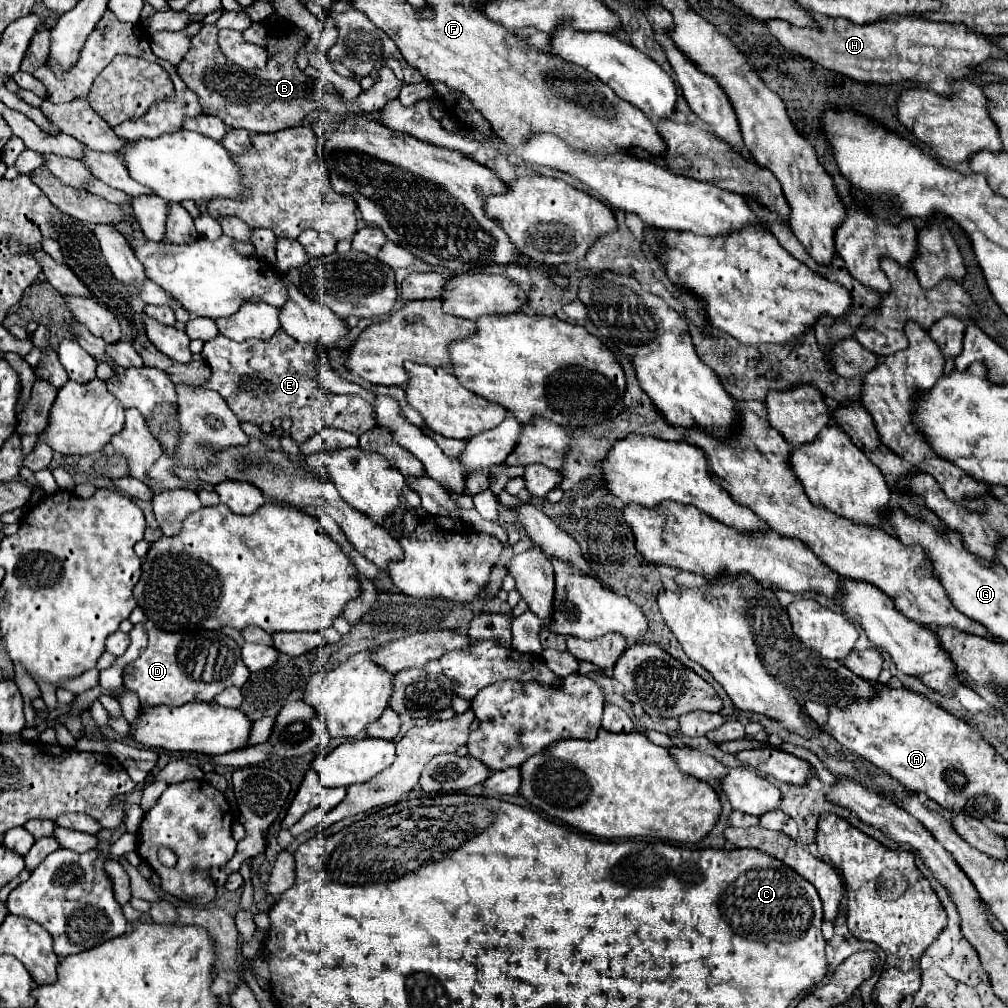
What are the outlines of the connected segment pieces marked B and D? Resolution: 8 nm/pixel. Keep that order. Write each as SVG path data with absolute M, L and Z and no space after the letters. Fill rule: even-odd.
M264 21L252 23L248 29L242 31L242 37L254 45L260 45L268 53L268 63L262 69L242 69L234 63L228 63L224 53L218 47L218 27L204 25L202 31L192 37L192 45L178 63L176 73L186 83L190 91L198 95L198 101L208 115L220 117L232 129L246 129L250 133L274 133L286 127L294 127L302 121L304 115L318 107L326 107L332 115L346 115L346 113L368 113L380 111L388 97L398 97L402 81L392 73L390 67L382 67L378 83L372 89L362 91L354 101L344 103L336 95L332 83L326 79L312 79L306 77L302 69L298 69L294 57L296 51L304 41L308 41L308 33L304 29L292 31L294 27L284 21ZM272 29L288 29L288 31L272 31Z
M146 621L146 631L146 651L124 673L124 685L138 693L142 707L180 707L190 701L212 701L226 687L242 687L250 675L240 657L240 645L222 631L200 631L192 633L192 639L184 639L184 633L168 633L152 621Z

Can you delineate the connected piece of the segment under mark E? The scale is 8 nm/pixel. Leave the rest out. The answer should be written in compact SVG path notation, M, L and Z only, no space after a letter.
M278 329L278 333L274 333L274 337L268 341L250 339L250 341L236 343L236 341L230 341L228 337L216 335L214 339L204 343L202 359L206 359L206 363L212 369L212 377L204 383L204 387L218 391L222 395L222 399L226 401L226 405L232 409L232 413L240 421L250 421L254 425L260 425L260 423L274 423L280 419L290 419L292 421L290 437L298 443L304 443L306 439L310 439L324 427L362 427L362 429L348 429L354 435L362 435L376 425L370 419L364 421L364 413L358 415L358 407L354 407L354 411L352 411L354 415L344 415L344 413L350 413L350 411L344 411L344 399L350 399L350 397L334 395L320 385L320 381L316 377L316 369L318 369L316 349L310 345L298 343L294 337L286 335L282 329Z

